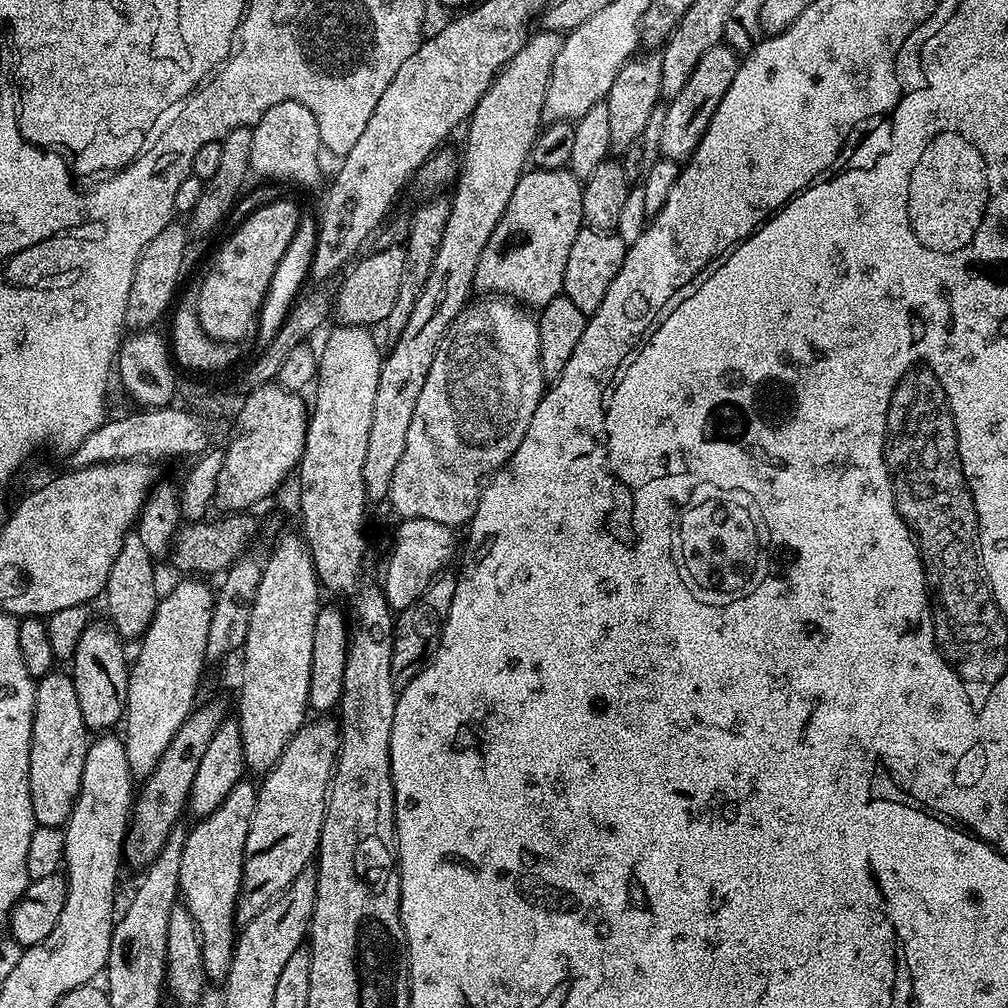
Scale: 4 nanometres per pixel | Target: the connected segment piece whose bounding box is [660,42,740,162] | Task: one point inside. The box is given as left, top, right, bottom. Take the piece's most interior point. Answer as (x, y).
(687, 115)

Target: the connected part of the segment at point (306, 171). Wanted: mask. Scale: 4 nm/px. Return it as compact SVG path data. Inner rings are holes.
M287 100L278 102L278 106L270 106L266 114L252 128L250 142L251 171L265 176L268 182L285 180L288 184L297 184L300 188L312 188L320 180L322 169L319 156L322 151L318 122L314 122L314 114L302 106L302 102Z

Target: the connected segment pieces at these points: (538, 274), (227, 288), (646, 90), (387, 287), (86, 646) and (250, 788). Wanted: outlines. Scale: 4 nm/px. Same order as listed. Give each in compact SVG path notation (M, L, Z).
M533 167L525 171L518 186L514 186L514 194L510 194L510 202L498 226L494 226L494 234L490 234L478 258L472 288L480 291L477 292L480 294L503 294L521 306L533 308L532 310L546 307L555 296L561 295L564 290L566 258L570 258L570 246L574 246L574 238L578 238L581 228L585 227L582 214L583 193L582 181L568 168L546 170Z
M284 198L269 200L257 208L260 209L250 213L217 250L200 284L200 292L195 293L196 313L202 330L206 330L210 338L227 344L244 342L256 332L260 308L270 289L274 270L290 246L302 215L301 209L296 209Z
M644 50L636 54L632 59L627 60L622 66L622 70L618 70L618 78L614 78L614 86L607 92L604 103L609 111L609 131L612 152L623 154L631 147L635 147L640 141L643 132L645 132L646 124L650 119L650 114L659 105L661 99L662 86L662 58L660 52L656 50Z
M396 247L370 252L369 256L361 255L343 273L344 281L341 282L340 289L335 289L334 312L335 315L340 315L341 325L383 325L387 321L390 310L394 310L394 298L398 298L398 286L402 286L402 270L406 266L406 251L403 247Z
M89 623L88 628L78 638L78 650L74 650L70 661L70 675L74 690L78 693L78 706L89 730L112 730L125 719L128 710L128 669L129 661L124 661L125 641L111 623Z
M248 783L236 784L234 790L222 798L222 806L218 806L218 810L197 819L192 832L190 828L185 835L182 846L180 896L194 918L196 929L200 931L204 971L217 982L227 977L232 952L236 949L236 900L240 896L246 834L250 830L258 791L255 783Z

